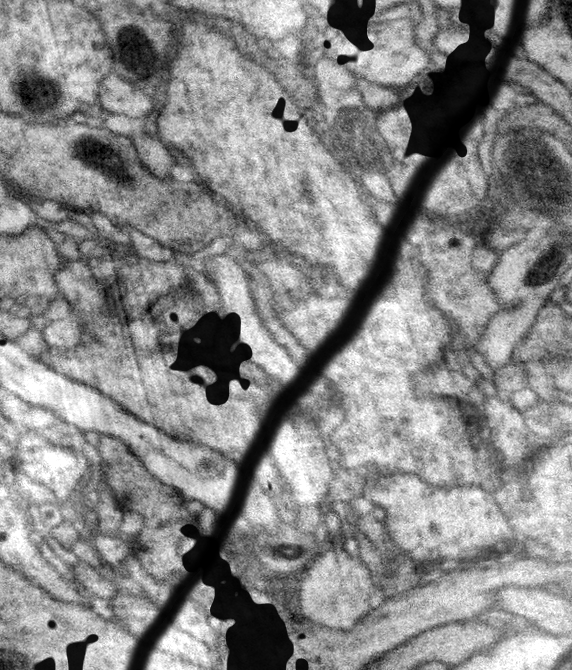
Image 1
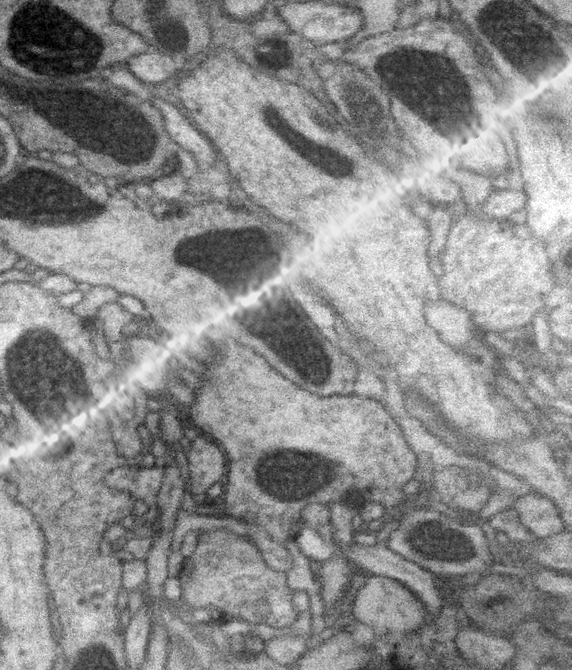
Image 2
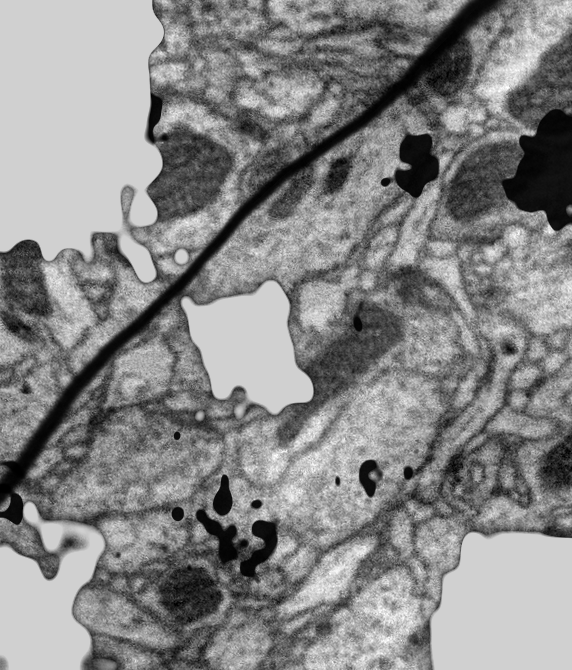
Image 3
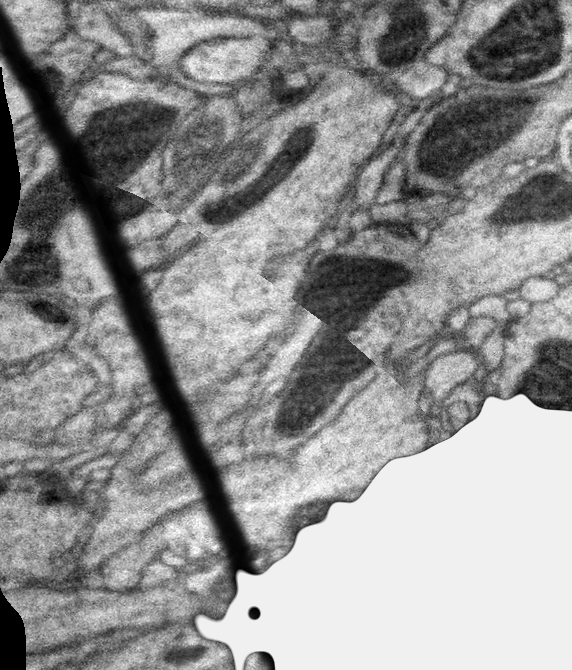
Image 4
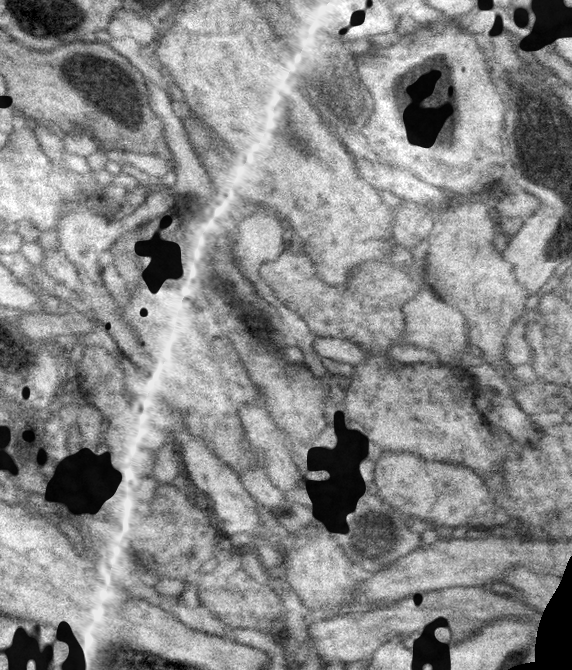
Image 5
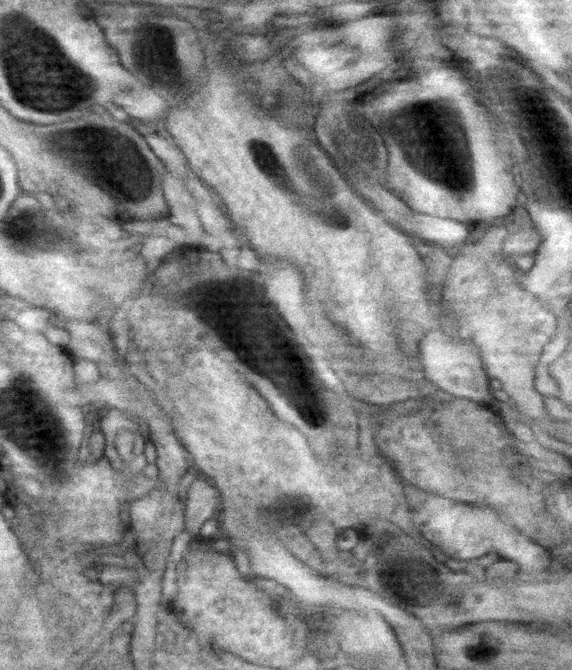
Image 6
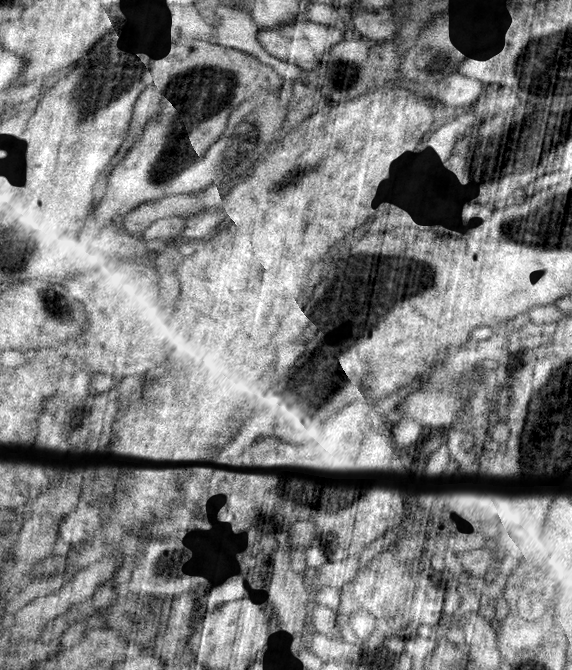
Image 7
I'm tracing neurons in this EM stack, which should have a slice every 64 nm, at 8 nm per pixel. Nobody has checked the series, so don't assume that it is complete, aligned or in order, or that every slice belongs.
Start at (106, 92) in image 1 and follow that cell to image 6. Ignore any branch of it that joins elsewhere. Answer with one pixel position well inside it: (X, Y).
(142, 106)

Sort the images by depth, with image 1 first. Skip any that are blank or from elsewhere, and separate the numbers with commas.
1, 5, 3, 6, 4, 2, 7

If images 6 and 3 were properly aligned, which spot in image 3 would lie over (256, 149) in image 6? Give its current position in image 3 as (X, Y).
(345, 167)

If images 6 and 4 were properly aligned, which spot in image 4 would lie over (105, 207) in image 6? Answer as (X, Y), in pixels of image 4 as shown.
(467, 178)

